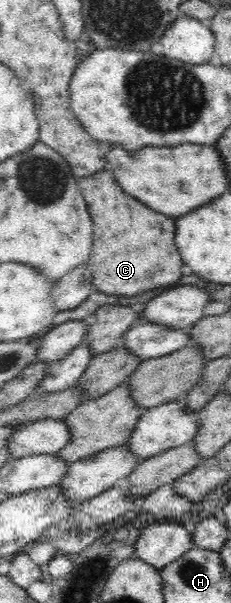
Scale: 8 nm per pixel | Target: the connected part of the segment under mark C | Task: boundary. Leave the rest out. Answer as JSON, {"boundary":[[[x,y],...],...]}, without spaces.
{"boundary":[[[107,170],[77,177],[77,184],[84,193],[94,221],[94,245],[88,265],[98,291],[132,297],[140,291],[176,283],[182,277],[182,259],[174,245],[174,219],[156,213],[128,197],[115,181],[114,175]]]}

